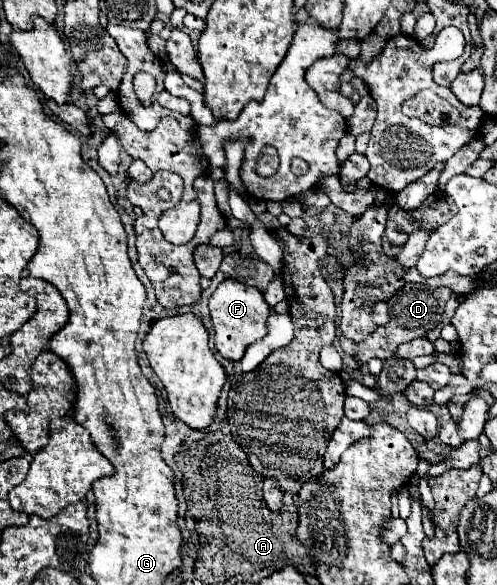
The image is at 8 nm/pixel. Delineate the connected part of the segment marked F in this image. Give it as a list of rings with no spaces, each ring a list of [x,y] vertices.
[[[224,279],[210,297],[210,319],[214,323],[214,333],[216,333],[214,343],[218,353],[228,361],[240,361],[244,357],[246,347],[266,335],[268,315],[270,315],[270,307],[266,305],[262,293],[256,287],[248,287],[238,281]]]

